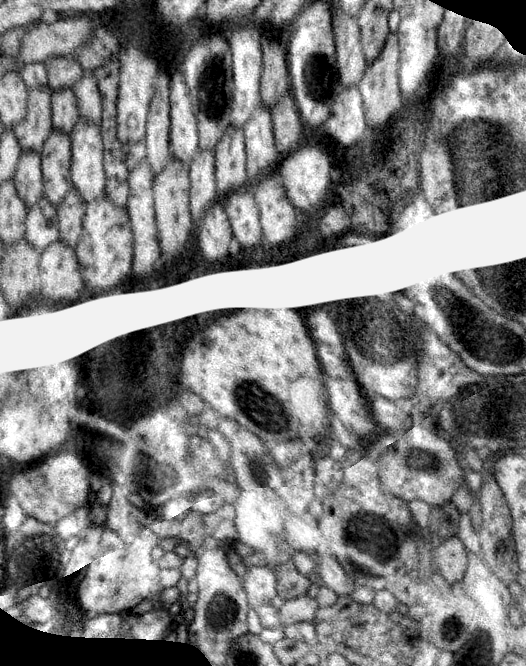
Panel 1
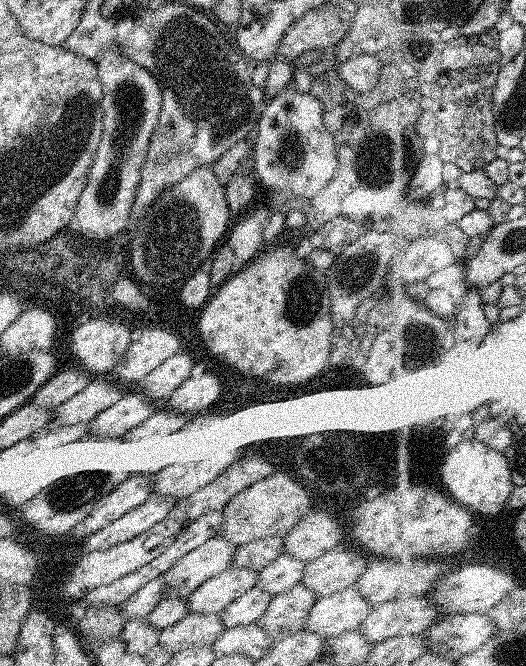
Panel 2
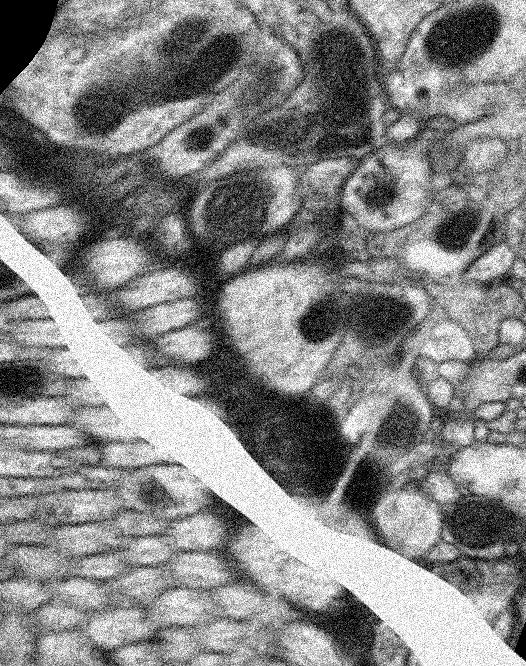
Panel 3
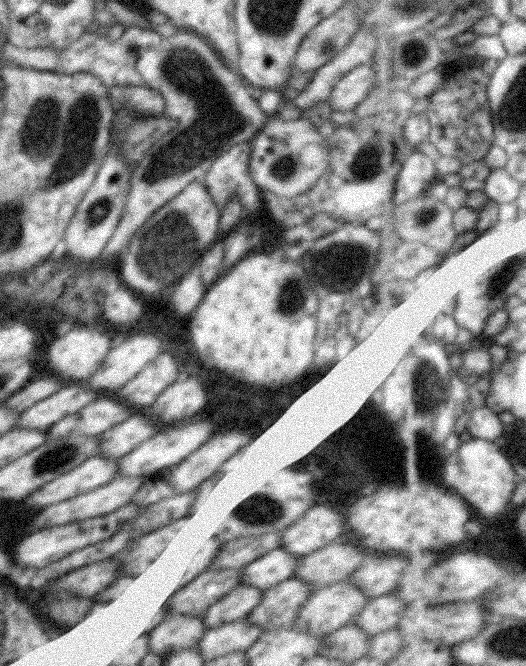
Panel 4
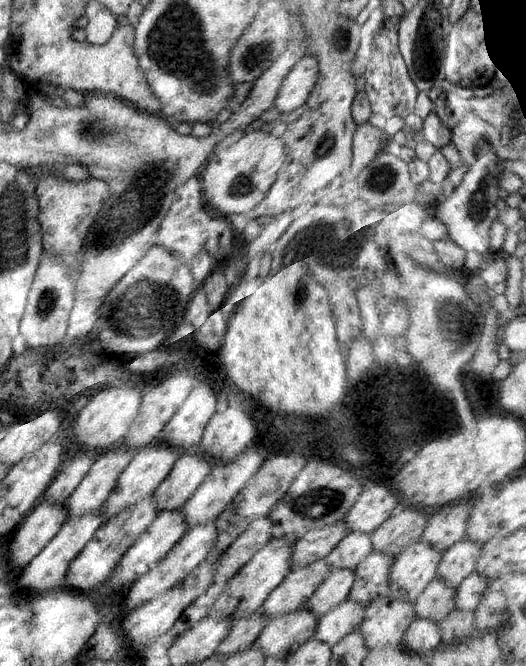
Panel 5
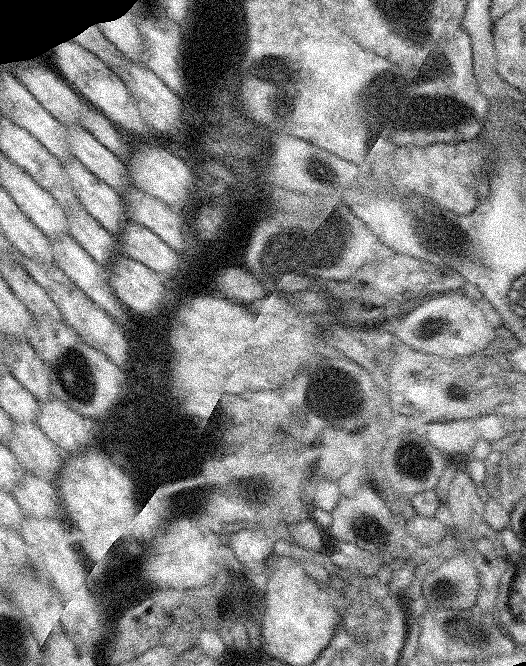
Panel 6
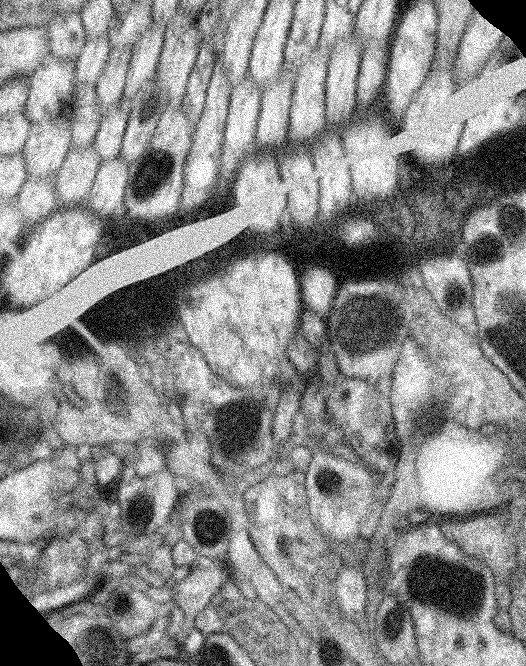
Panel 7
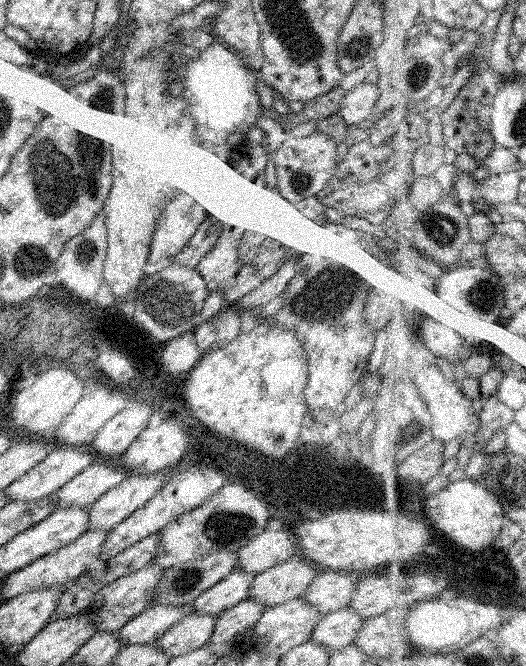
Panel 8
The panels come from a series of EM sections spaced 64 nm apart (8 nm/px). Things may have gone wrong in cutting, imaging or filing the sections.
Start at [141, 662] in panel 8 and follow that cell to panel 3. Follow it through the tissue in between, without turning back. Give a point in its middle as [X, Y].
[40, 562]

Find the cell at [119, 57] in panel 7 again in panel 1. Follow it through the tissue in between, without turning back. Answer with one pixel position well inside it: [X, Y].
[26, 179]

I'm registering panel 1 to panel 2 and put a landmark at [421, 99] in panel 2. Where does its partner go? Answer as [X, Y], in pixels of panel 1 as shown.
[403, 607]

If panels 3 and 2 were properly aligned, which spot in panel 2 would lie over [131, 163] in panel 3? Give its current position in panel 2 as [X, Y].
[58, 248]

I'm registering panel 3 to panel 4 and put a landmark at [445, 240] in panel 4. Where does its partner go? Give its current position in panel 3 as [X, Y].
[486, 340]

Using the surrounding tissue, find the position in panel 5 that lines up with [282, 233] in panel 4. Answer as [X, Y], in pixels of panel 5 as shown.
[252, 243]

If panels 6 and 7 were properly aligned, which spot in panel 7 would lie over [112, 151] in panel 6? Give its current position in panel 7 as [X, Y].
[356, 102]

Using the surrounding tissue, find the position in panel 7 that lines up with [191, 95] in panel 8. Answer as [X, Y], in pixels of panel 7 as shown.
[470, 442]

